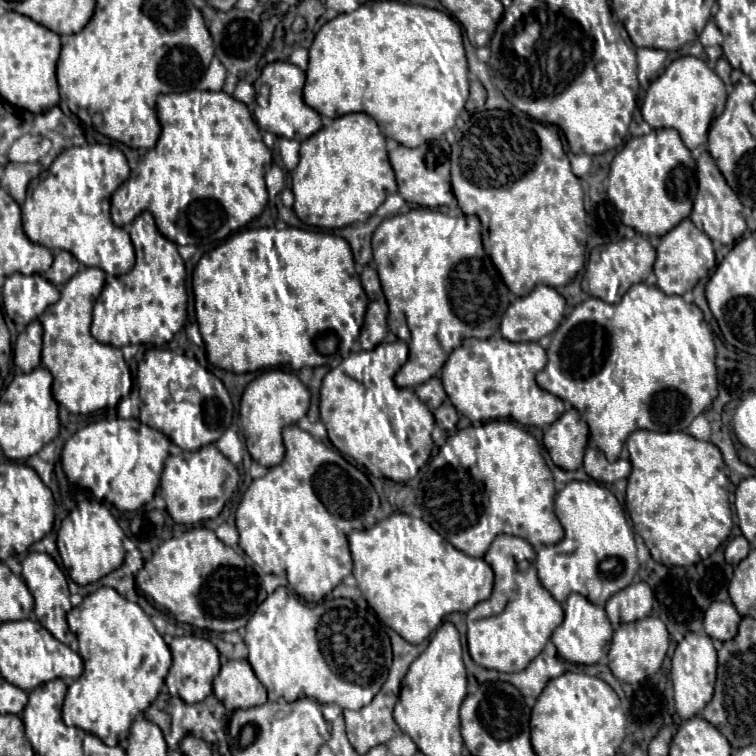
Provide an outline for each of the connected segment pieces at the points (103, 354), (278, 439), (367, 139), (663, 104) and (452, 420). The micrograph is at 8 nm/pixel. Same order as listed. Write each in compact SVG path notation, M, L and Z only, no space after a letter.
M86 268L72 276L72 280L64 284L60 300L40 316L43 328L41 363L54 376L52 394L56 402L72 414L115 408L132 388L132 375L121 349L100 344L90 334L92 308L102 292L104 276L100 268Z
M266 370L258 378L254 378L246 386L240 402L242 434L246 438L246 446L252 460L266 468L280 464L280 460L284 458L282 428L296 424L302 416L306 416L308 406L310 406L310 392L294 372Z
M364 112L344 114L336 118L332 126L304 140L300 162L292 172L292 192L294 212L304 224L344 228L354 222L366 222L376 208L396 192L394 170L376 120Z
M684 56L674 60L664 70L664 74L650 84L646 98L642 102L642 116L654 130L656 128L678 130L684 144L690 150L694 150L696 146L706 144L708 128L716 118L718 110L724 106L724 100L726 100L726 88L724 82L716 76L716 72L710 70L704 60Z
M446 400L438 410L434 410L434 418L436 418L436 424L438 424L442 430L452 432L452 430L456 428L456 422L458 422L458 412L456 412L456 408L452 408L452 404Z

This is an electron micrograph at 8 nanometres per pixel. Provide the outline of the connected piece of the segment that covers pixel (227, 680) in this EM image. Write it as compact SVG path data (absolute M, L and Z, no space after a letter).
M228 660L214 678L214 694L228 710L266 704L266 688L256 678L248 660Z

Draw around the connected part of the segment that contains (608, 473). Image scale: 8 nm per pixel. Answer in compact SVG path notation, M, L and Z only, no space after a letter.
M590 446L586 448L586 456L584 456L584 470L588 476L592 476L596 482L602 484L612 484L620 478L626 478L632 470L630 460L616 460L616 462L608 462L606 456L596 448Z

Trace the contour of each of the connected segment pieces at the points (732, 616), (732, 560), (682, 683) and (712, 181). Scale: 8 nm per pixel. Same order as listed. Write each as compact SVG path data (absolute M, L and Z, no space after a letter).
M712 602L704 616L704 630L712 640L732 640L738 632L740 614L732 602Z
M736 536L726 546L726 562L732 564L732 566L736 566L736 564L740 564L740 560L744 560L748 556L748 552L750 552L748 540L744 536Z
M688 632L684 640L678 644L672 656L672 684L674 684L674 708L682 720L690 720L704 710L704 706L712 700L714 682L716 682L716 648L706 634Z
M704 152L698 158L698 196L694 200L694 210L690 214L690 220L710 236L710 240L720 242L720 244L734 244L736 240L742 238L746 232L746 220L742 216L742 202L734 194L734 190L726 184L724 176L720 174L716 162L708 152Z

